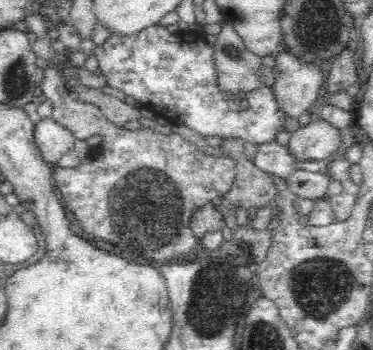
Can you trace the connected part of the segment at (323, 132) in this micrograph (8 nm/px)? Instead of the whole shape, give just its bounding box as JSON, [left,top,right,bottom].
[285,119,339,165]

